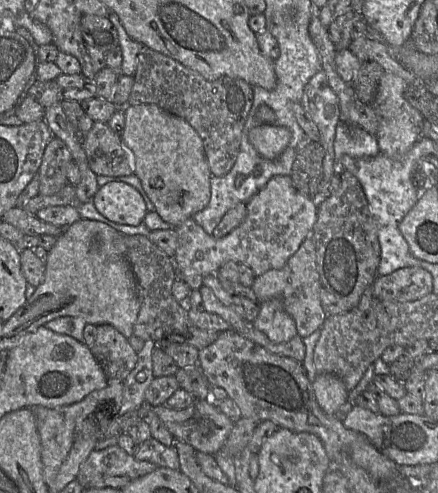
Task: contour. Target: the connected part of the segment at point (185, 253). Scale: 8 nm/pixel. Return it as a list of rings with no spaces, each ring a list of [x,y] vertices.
[[[276,175],[247,203],[247,213],[242,223],[229,235],[217,239],[208,234],[193,217],[176,229],[178,247],[174,264],[185,276],[202,277],[216,274],[228,261],[248,266],[255,276],[285,266],[298,251],[303,241],[312,235],[318,219],[317,203],[301,194],[293,185],[290,176]]]

